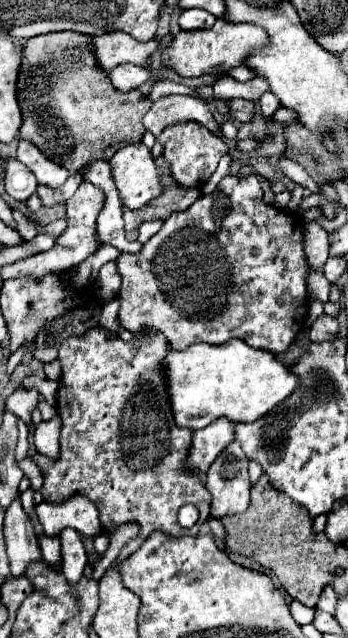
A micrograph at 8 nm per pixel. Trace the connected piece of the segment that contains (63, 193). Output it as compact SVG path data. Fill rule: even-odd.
M71 174L61 188L39 186L39 188L37 188L37 196L43 200L43 206L63 204L63 202L67 202L67 200L75 194L75 188L77 188L81 182L83 182L83 174Z

